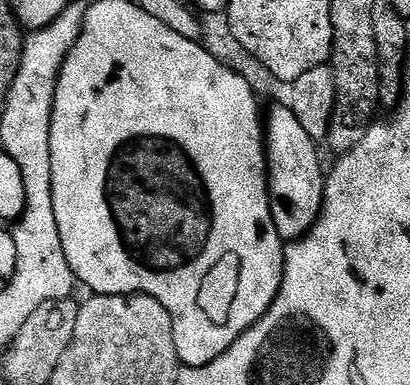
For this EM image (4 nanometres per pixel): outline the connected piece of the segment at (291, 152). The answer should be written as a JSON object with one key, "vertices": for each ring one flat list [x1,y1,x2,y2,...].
{"vertices":[[276,105,266,113,266,156,272,214,280,236,291,243,308,236,324,212,326,169,320,166,318,143,306,135,298,115,287,105]]}

